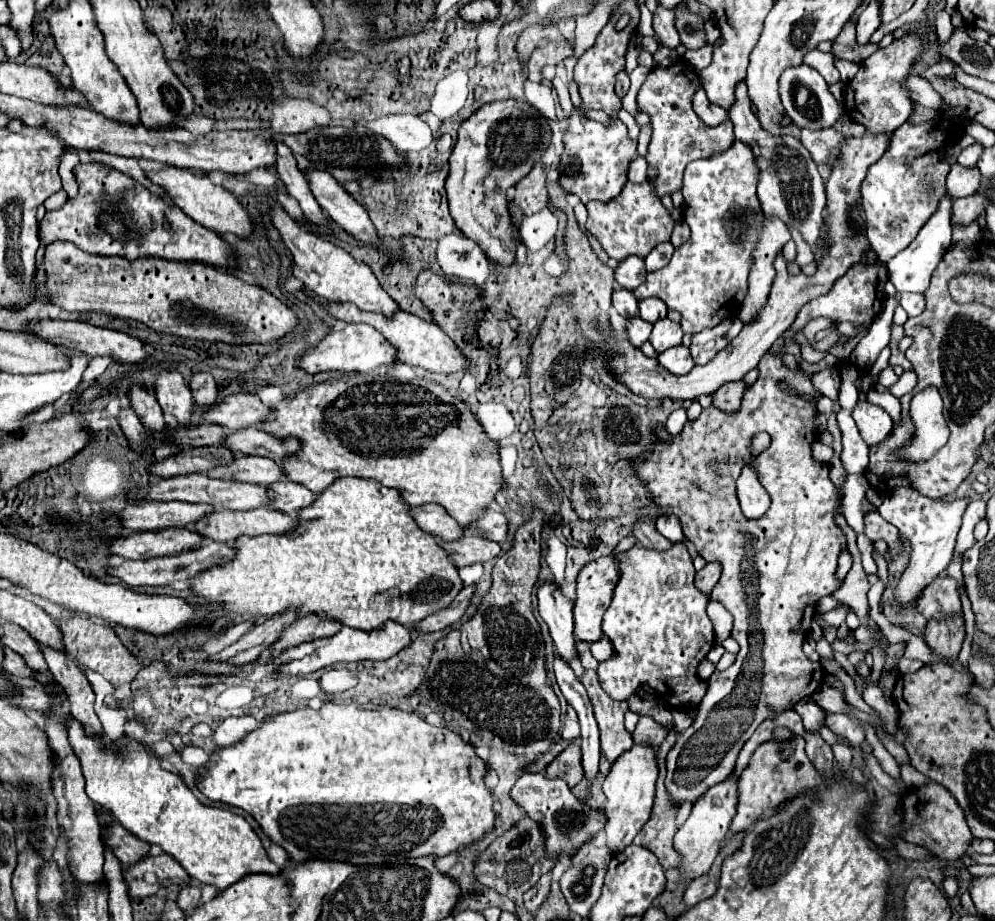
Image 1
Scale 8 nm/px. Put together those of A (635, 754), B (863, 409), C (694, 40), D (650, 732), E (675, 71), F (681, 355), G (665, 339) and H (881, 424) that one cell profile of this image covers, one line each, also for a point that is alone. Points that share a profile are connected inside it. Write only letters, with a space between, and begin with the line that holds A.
A
B H
C
D
E
F
G

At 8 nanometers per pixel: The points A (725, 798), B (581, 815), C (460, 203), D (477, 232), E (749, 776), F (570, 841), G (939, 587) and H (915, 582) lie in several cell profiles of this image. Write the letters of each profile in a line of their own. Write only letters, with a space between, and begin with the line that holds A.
A
B F
C D
E
G
H

